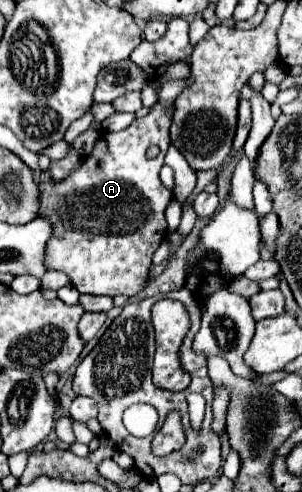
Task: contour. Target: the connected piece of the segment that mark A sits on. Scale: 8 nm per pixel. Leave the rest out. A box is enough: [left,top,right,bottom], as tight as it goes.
[39,103,175,297]

